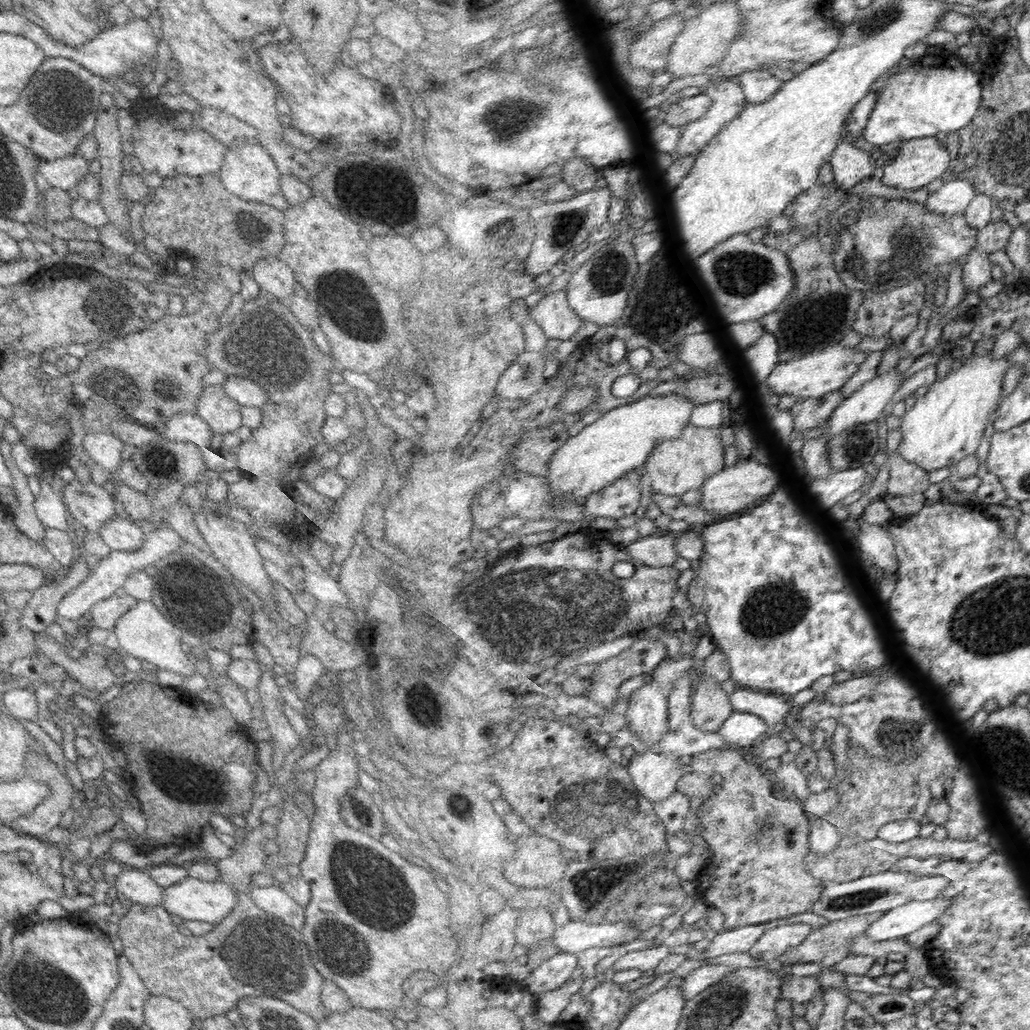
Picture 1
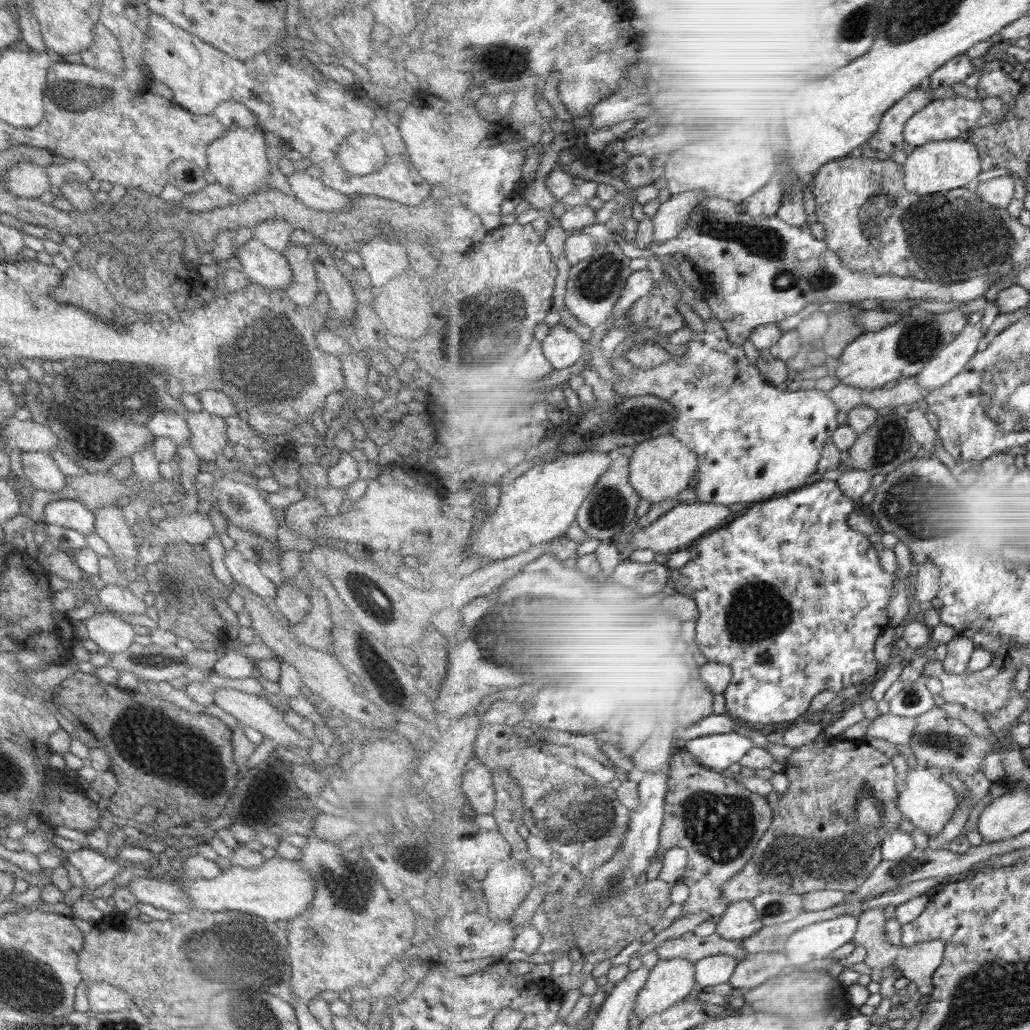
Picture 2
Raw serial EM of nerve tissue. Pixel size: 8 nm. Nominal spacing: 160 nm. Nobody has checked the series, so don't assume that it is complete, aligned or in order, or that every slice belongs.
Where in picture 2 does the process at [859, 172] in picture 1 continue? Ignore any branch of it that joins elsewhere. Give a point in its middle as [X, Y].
[890, 138]

